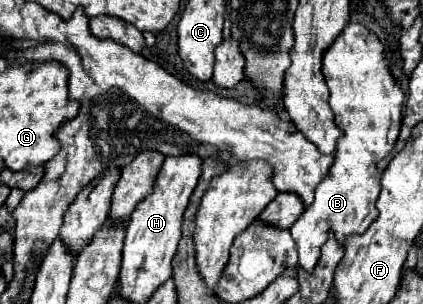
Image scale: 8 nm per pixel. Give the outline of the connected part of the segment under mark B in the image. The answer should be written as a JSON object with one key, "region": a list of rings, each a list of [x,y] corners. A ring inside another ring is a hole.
{"region":[[[349,22],[343,32],[337,36],[333,46],[323,54],[323,76],[329,88],[329,106],[335,114],[335,124],[343,132],[343,136],[337,140],[337,148],[333,152],[333,166],[329,168],[327,176],[319,182],[315,188],[315,200],[305,212],[299,216],[299,220],[289,228],[293,240],[297,242],[299,250],[299,266],[305,270],[313,270],[313,266],[319,260],[319,248],[327,240],[327,232],[335,232],[337,240],[343,244],[345,236],[349,234],[361,234],[365,232],[371,222],[377,218],[375,200],[381,190],[381,172],[377,172],[377,162],[387,158],[397,142],[399,128],[401,128],[401,112],[403,112],[403,90],[395,84],[385,58],[383,58],[383,46],[377,40],[375,34],[371,34],[365,26]]]}

